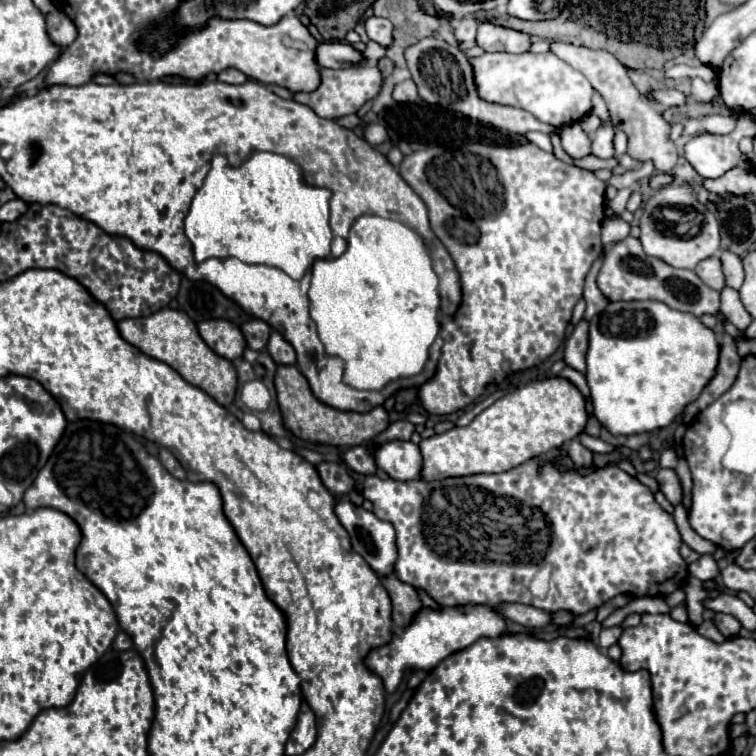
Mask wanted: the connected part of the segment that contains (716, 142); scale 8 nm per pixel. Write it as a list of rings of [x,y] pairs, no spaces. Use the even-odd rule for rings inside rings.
[[[738,130],[728,136],[702,134],[694,136],[686,148],[684,156],[694,166],[702,178],[720,178],[738,164],[738,140],[744,136]]]

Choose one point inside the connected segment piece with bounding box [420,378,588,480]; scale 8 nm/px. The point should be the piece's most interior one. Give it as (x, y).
(537, 417)

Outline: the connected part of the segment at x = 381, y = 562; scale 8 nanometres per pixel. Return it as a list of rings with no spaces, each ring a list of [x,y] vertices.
[[[336,496],[336,508],[334,508],[340,524],[346,528],[352,548],[370,564],[370,568],[380,574],[386,576],[392,572],[392,562],[396,562],[396,534],[394,534],[394,526],[390,522],[380,522],[380,518],[376,518],[372,512],[364,510],[362,506],[354,506],[350,500],[346,500],[344,496]]]

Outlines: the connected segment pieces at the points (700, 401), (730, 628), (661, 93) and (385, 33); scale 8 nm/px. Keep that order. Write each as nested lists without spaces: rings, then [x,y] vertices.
[[[724,334],[720,340],[720,358],[718,358],[716,372],[710,378],[710,382],[706,384],[706,388],[702,390],[702,394],[692,404],[688,404],[688,408],[684,410],[684,414],[682,414],[684,424],[690,424],[698,412],[702,412],[708,404],[712,404],[716,398],[720,398],[720,394],[724,394],[734,384],[738,370],[740,370],[740,362],[742,362],[742,358],[738,356],[734,338]]]
[[[716,614],[716,616],[714,616],[714,624],[718,626],[718,630],[720,630],[726,638],[734,638],[734,636],[738,636],[738,632],[740,632],[740,622],[738,622],[734,616],[730,616],[730,614]]]
[[[670,88],[670,90],[658,90],[650,96],[652,102],[660,104],[662,108],[672,108],[672,106],[680,106],[686,102],[686,94],[682,94],[680,90],[676,88]]]
[[[372,16],[372,18],[366,20],[364,26],[366,26],[366,34],[368,34],[370,40],[378,42],[384,48],[390,48],[392,46],[392,28],[394,28],[392,22],[388,22],[386,18]]]

